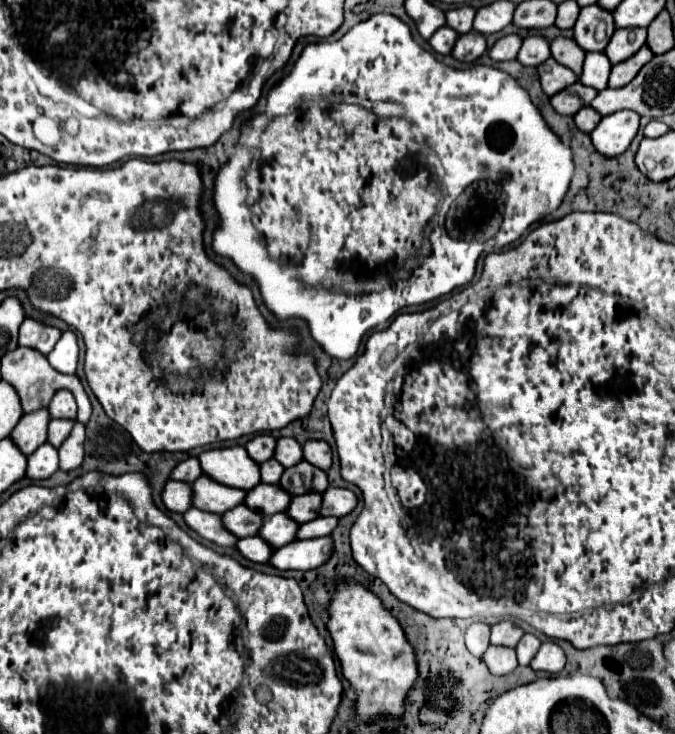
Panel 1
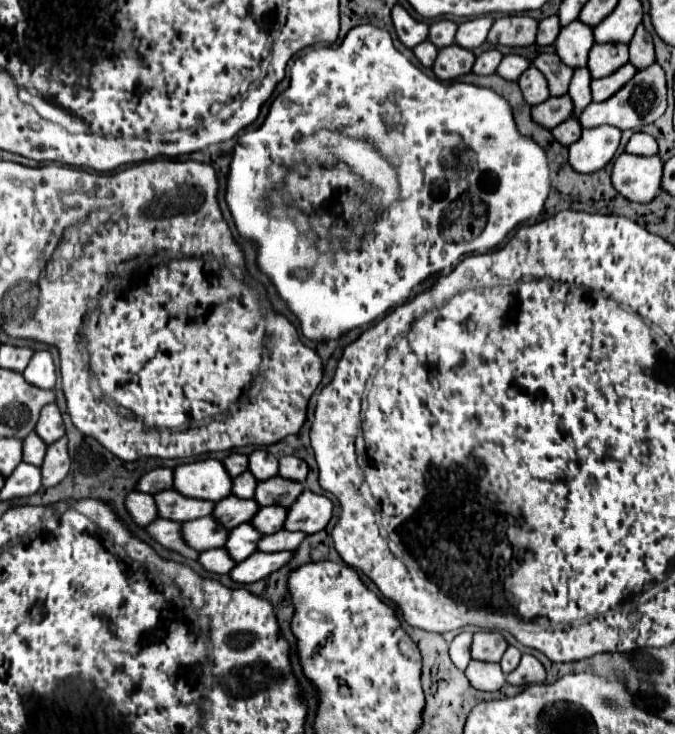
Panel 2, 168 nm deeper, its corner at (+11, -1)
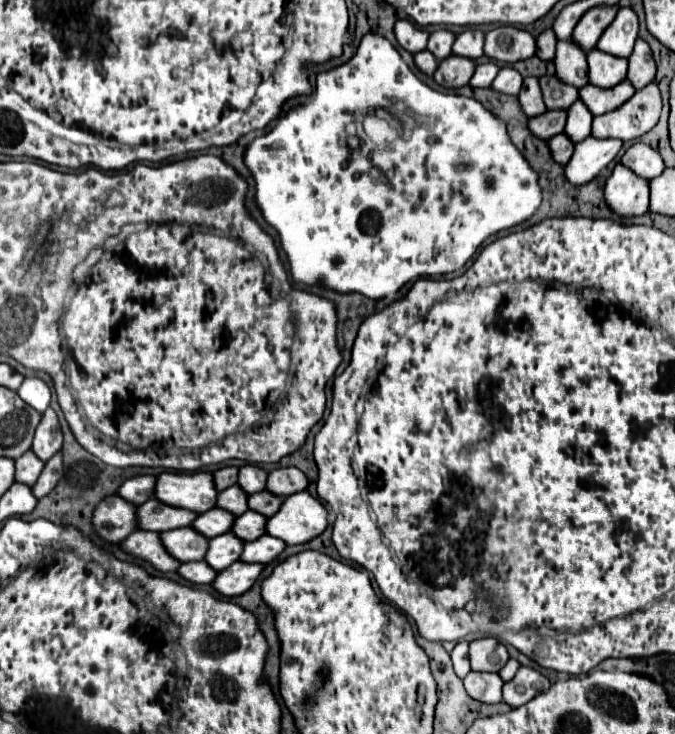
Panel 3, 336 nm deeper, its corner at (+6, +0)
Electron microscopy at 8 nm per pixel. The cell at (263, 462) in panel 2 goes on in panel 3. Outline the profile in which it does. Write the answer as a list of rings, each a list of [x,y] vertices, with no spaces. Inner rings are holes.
[[[246,464],[240,468],[238,484],[244,488],[244,492],[254,494],[254,492],[260,492],[266,488],[266,476],[268,476],[268,472],[264,468],[254,466],[254,464]]]

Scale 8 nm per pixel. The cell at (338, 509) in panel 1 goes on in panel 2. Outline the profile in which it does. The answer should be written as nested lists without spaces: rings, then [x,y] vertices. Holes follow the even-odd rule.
[[[303,491],[295,503],[287,509],[287,519],[283,529],[287,531],[303,531],[305,535],[313,535],[321,531],[331,519],[333,503],[317,493]]]

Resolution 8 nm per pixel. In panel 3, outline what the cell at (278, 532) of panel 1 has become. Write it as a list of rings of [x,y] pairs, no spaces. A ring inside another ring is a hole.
[[[226,532],[222,536],[216,536],[214,540],[210,540],[210,548],[208,548],[208,554],[206,554],[206,562],[222,572],[226,570],[230,564],[234,564],[238,560],[238,556],[242,554],[242,548],[244,548],[244,540],[238,540],[238,536],[234,536],[234,532]]]

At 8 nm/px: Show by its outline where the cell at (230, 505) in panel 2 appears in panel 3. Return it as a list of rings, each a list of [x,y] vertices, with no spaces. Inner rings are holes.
[[[212,508],[210,512],[204,512],[200,514],[196,520],[194,520],[194,528],[198,532],[202,532],[206,538],[214,538],[214,536],[220,536],[222,532],[230,532],[232,528],[232,522],[236,520],[236,516],[228,510],[222,510],[222,508]]]

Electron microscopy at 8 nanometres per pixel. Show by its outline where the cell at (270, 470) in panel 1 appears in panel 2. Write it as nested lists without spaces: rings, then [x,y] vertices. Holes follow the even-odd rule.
[[[249,471],[241,473],[239,477],[233,479],[231,485],[231,495],[241,497],[241,499],[253,499],[253,489],[257,487],[257,481],[253,481],[253,475]]]

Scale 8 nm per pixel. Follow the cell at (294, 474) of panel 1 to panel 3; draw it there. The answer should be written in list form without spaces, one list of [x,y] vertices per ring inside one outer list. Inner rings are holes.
[[[266,490],[256,492],[254,496],[248,496],[248,508],[256,510],[264,516],[274,516],[280,506],[282,506],[282,498],[280,496],[270,496]]]

